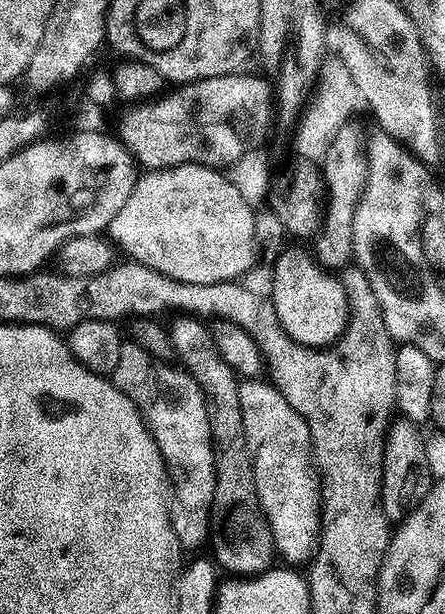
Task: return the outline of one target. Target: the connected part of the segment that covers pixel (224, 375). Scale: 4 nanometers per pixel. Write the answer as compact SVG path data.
M191 316L177 317L176 323L171 323L170 333L172 343L176 345L177 359L182 363L183 369L192 375L193 380L203 390L208 401L208 419L210 420L210 432L212 433L212 451L214 452L214 500L208 517L210 531L210 551L217 567L221 571L229 570L232 576L255 576L264 573L273 565L272 558L276 554L276 545L272 539L272 529L266 520L266 516L260 507L258 492L254 488L254 468L252 458L248 455L248 445L244 439L242 428L242 412L238 404L238 376L218 356L218 348L212 339L211 329L201 319Z

